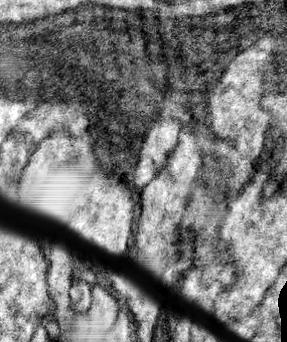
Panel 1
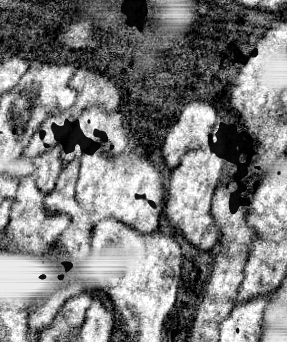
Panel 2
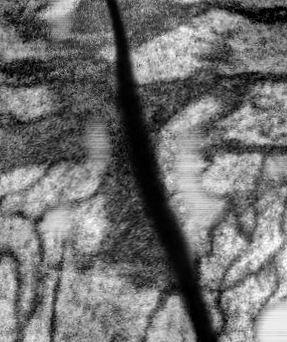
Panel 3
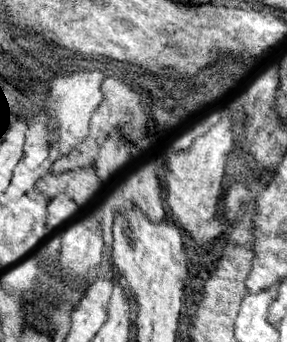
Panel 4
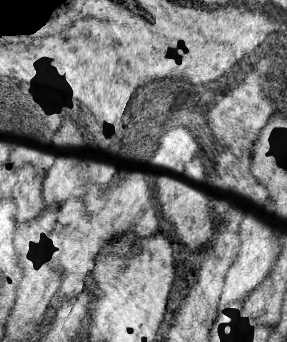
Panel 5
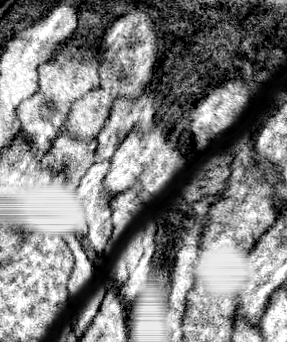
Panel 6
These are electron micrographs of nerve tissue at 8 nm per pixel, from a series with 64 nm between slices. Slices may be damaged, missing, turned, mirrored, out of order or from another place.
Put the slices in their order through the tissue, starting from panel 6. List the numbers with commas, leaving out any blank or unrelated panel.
6, 1, 2, 4, 5, 3

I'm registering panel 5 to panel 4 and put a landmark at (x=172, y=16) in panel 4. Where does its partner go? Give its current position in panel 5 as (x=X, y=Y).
(x=128, y=31)

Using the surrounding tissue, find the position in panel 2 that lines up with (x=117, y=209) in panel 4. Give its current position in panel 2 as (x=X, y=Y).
(x=102, y=241)

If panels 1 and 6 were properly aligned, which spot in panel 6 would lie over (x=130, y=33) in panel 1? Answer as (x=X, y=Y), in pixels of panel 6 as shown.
(x=183, y=9)

